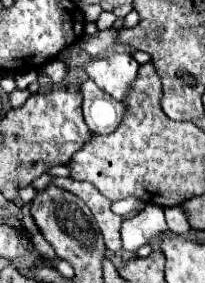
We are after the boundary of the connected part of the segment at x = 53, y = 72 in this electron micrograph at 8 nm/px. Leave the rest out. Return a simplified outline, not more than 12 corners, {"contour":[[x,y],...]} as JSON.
{"contour":[[54,58],[40,68],[54,84],[66,76],[62,60]]}

